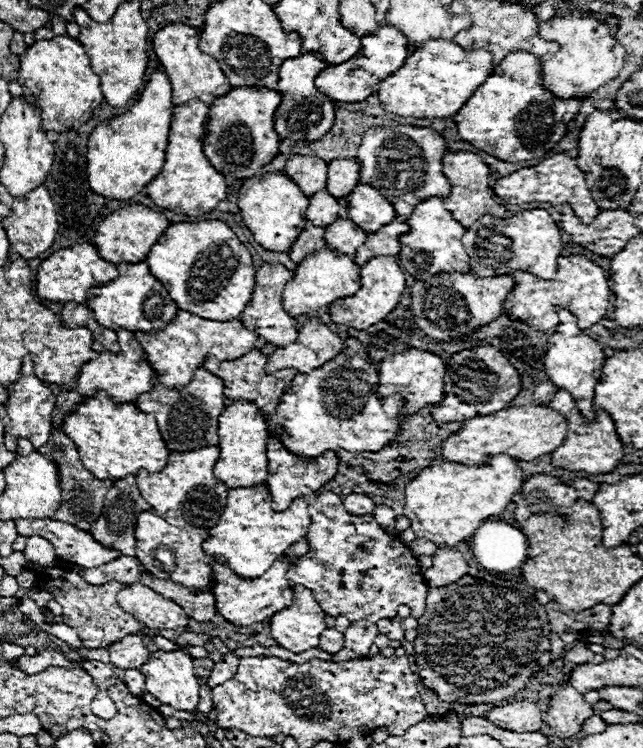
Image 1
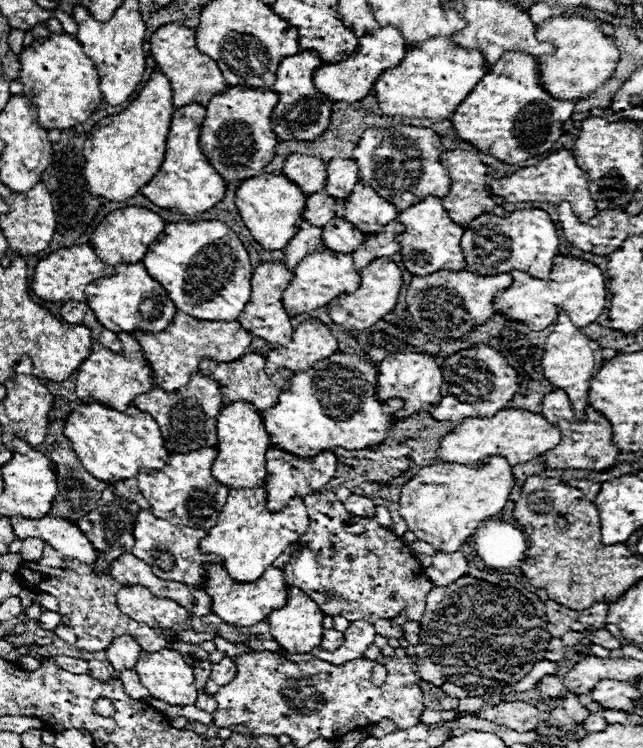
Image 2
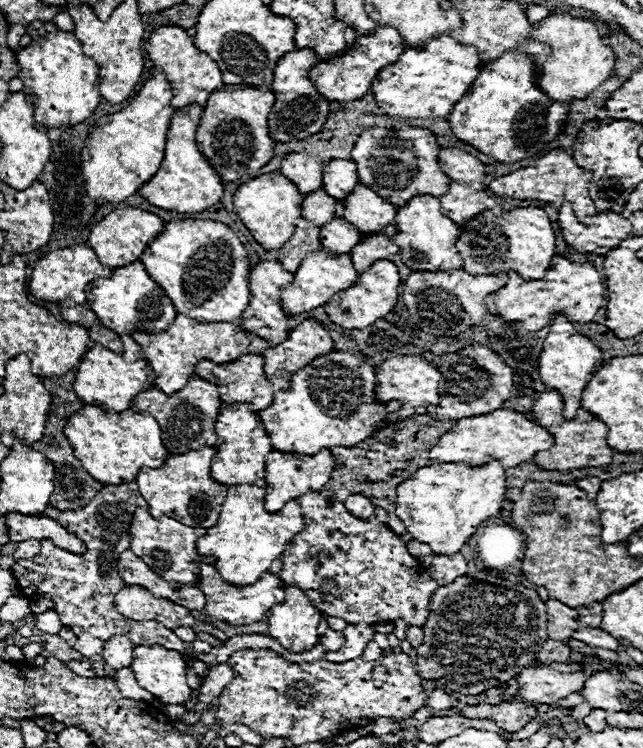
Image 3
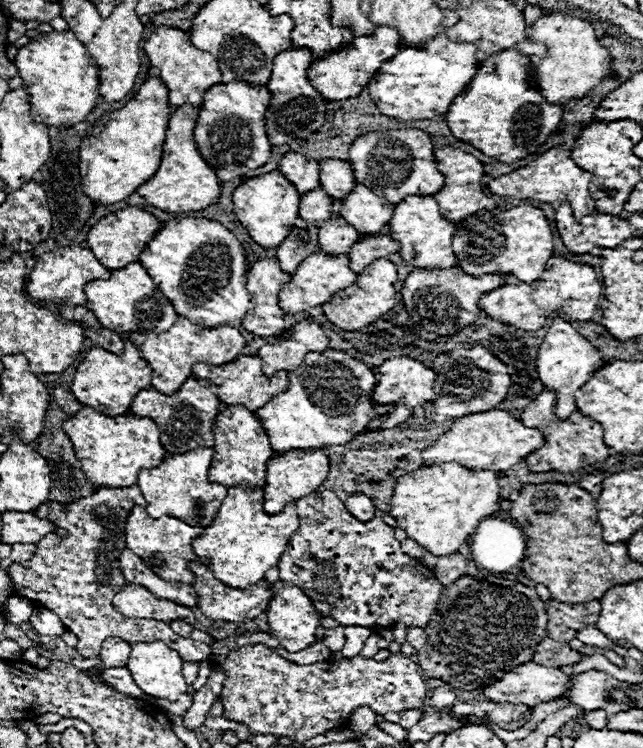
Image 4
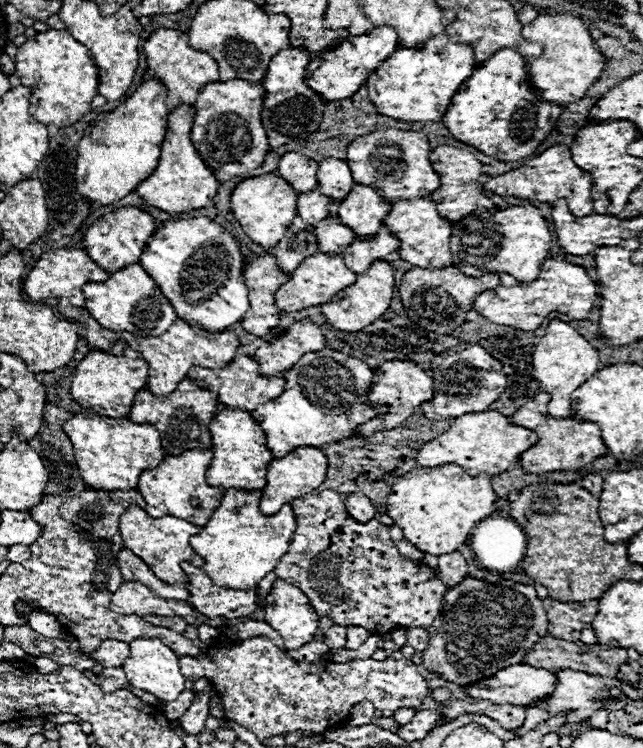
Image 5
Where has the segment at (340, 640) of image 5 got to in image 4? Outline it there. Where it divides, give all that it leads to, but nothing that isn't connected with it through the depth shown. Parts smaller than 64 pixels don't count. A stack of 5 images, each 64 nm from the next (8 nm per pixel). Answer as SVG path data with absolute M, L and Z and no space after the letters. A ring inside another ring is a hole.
M338 626L338 628L330 628L330 630L326 630L326 634L324 634L322 642L324 642L332 652L342 650L342 648L344 648L344 642L346 642L344 628L342 628L342 626Z

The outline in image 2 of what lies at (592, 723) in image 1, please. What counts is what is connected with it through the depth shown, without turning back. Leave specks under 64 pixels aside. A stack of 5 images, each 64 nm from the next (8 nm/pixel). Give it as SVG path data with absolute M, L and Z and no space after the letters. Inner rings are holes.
M592 712L590 716L584 718L584 728L586 728L588 732L602 732L606 726L608 726L608 724L606 724L602 712Z

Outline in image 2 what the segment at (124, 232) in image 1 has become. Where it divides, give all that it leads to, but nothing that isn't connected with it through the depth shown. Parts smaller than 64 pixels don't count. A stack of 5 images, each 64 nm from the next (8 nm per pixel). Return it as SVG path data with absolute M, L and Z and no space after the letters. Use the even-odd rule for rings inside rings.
M128 206L122 210L115 210L112 214L108 214L92 232L90 236L90 246L94 248L94 252L98 254L98 258L104 264L134 264L140 262L148 250L148 246L162 234L166 222L164 218L160 218L156 212L150 212L146 208L140 206Z

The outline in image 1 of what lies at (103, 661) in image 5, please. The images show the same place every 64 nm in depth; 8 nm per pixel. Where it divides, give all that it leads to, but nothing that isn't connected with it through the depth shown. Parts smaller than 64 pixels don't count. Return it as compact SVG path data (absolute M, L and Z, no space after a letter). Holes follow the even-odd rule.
M128 634L122 640L114 642L110 648L110 662L116 668L140 668L144 660L148 660L150 650L144 646L142 638L138 634Z

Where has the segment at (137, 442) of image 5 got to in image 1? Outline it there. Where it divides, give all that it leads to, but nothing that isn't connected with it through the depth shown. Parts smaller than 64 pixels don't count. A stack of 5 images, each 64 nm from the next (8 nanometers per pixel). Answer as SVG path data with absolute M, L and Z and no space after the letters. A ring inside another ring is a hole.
M102 392L78 404L76 410L64 418L62 430L76 444L84 468L100 480L120 480L142 468L148 472L160 472L170 456L152 414L140 412L132 402L116 406Z

